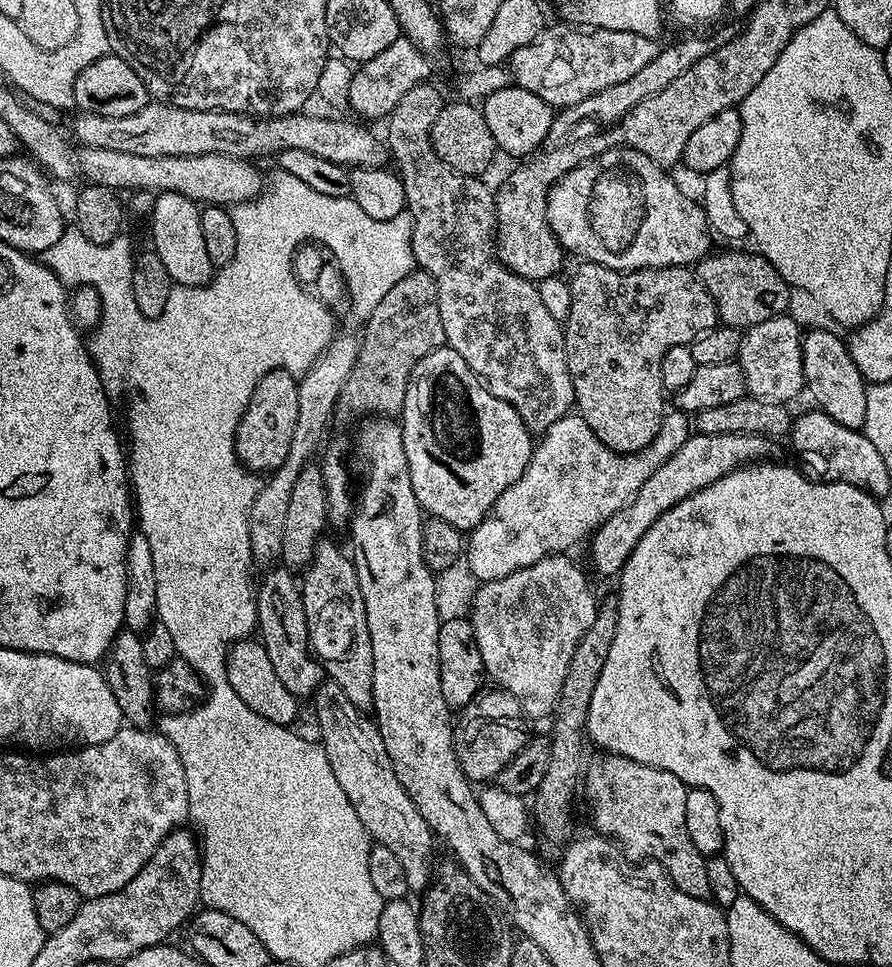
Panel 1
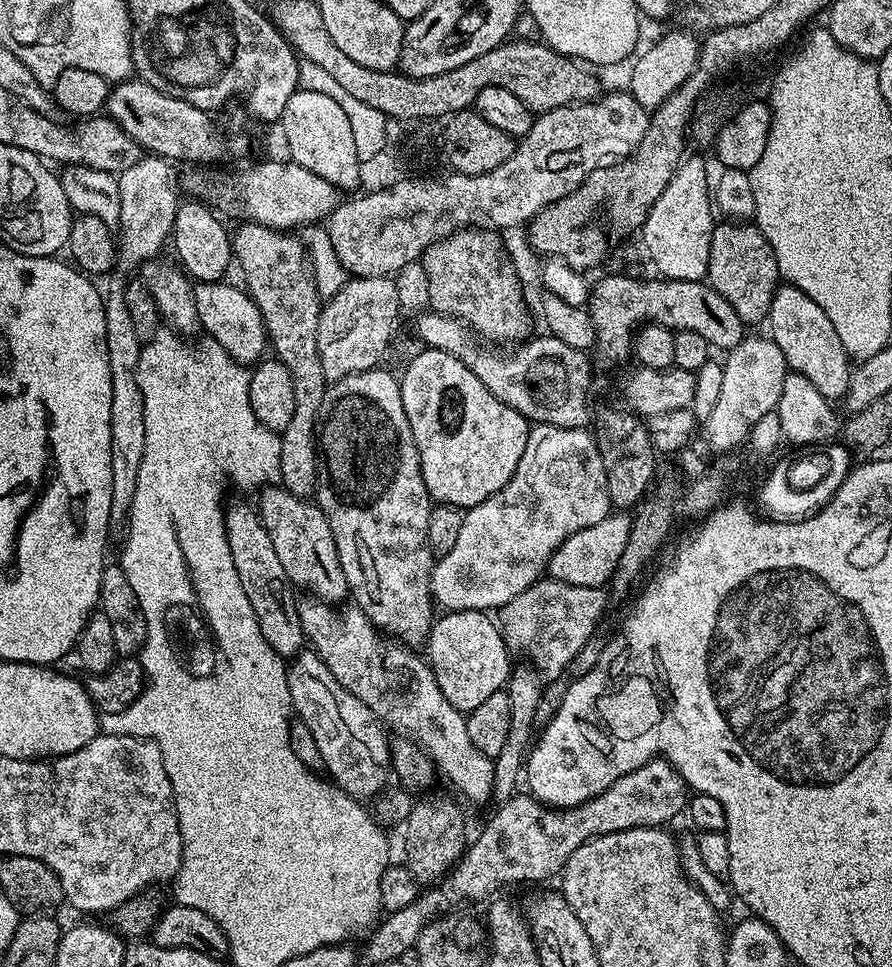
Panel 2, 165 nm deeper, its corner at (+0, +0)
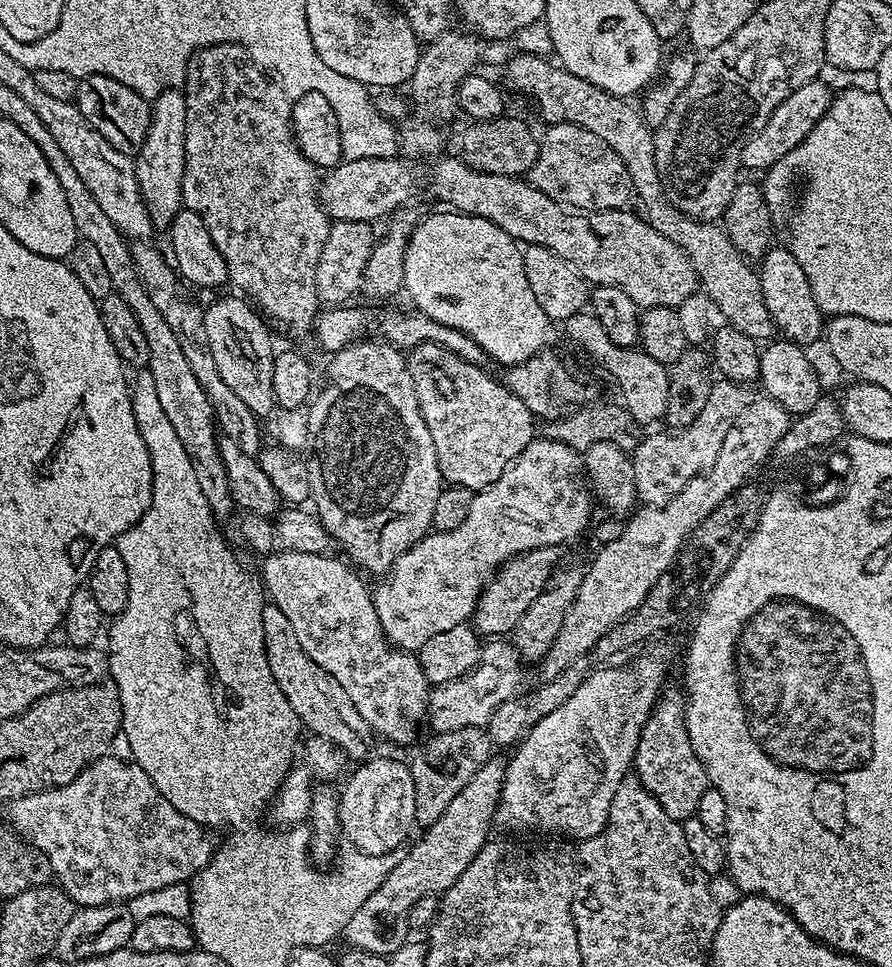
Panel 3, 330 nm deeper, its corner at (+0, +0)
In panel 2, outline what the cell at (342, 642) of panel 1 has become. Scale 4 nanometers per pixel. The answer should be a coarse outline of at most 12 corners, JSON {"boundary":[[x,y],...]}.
{"boundary":[[283,486],[259,489],[260,520],[297,589],[349,599],[323,510]]}

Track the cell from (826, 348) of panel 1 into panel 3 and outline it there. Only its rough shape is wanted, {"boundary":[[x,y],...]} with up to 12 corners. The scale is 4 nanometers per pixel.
{"boundary":[[786,246],[758,264],[773,325],[801,346],[826,328],[806,270]]}

